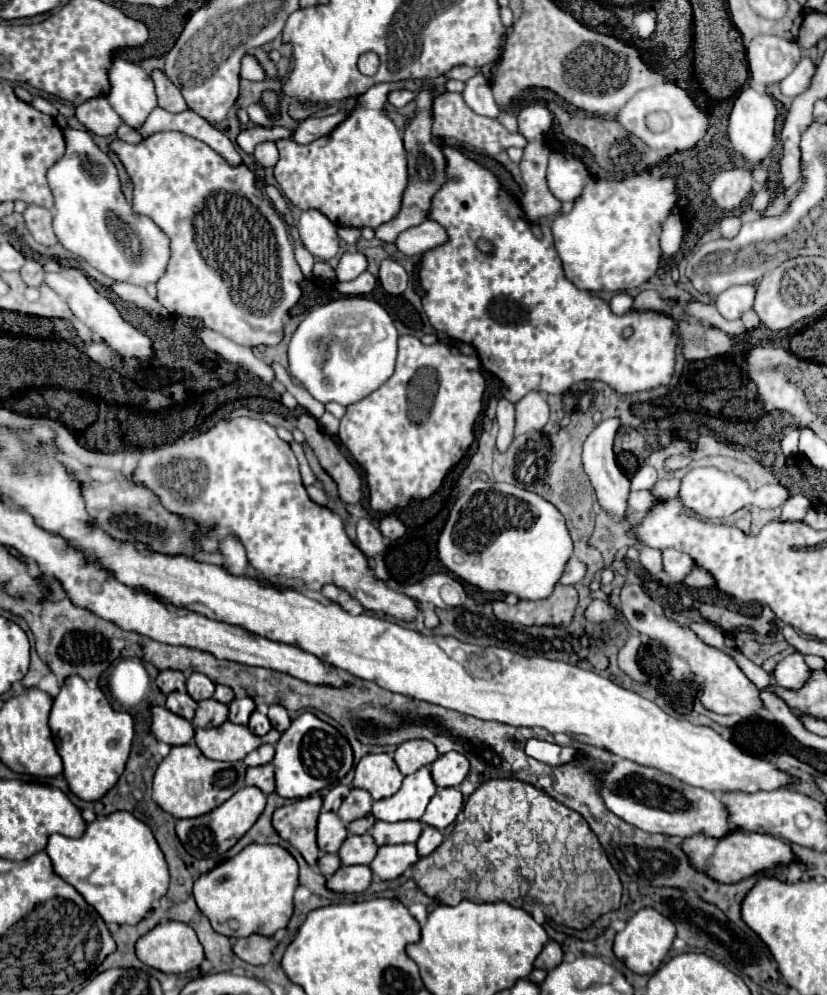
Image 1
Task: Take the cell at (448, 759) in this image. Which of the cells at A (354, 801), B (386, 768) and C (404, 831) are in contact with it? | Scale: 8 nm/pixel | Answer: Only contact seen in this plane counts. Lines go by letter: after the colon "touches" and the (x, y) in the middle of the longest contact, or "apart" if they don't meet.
A: apart
B: apart
C: apart

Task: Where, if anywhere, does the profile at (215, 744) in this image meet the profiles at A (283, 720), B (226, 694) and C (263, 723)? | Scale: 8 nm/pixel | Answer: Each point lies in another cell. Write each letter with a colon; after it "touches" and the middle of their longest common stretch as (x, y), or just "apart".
A: touches (277, 730)
B: apart
C: touches (257, 734)

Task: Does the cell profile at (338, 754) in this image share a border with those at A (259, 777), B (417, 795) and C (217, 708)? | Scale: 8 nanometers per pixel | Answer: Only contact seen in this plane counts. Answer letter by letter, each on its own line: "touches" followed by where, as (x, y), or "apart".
A: touches (274, 772)
B: apart
C: apart

